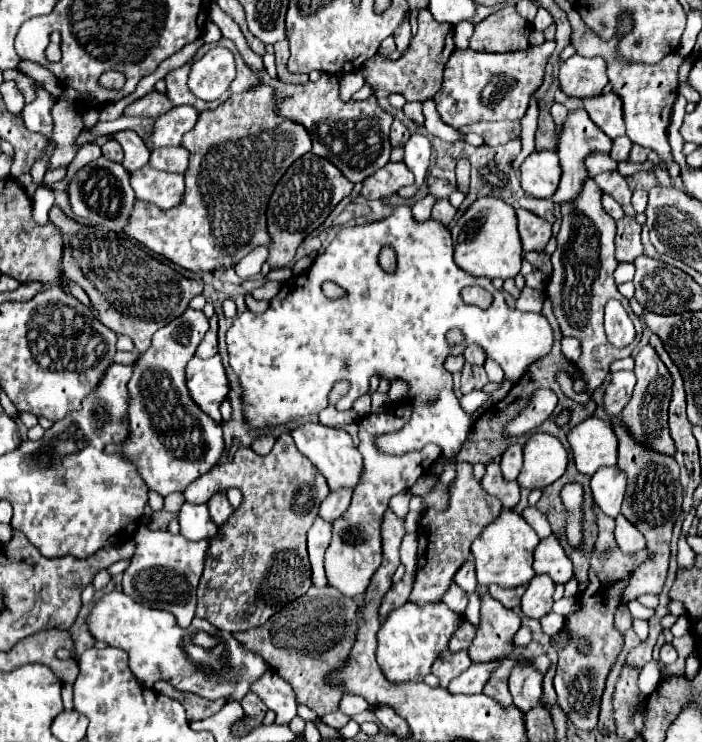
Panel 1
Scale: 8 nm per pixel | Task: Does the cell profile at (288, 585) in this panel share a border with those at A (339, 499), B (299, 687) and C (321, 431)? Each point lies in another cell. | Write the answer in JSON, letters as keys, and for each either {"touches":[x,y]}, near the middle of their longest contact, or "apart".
{"A":{"touches":[321,502]},"B":{"touches":[275,613]},"C":{"touches":[310,461]}}

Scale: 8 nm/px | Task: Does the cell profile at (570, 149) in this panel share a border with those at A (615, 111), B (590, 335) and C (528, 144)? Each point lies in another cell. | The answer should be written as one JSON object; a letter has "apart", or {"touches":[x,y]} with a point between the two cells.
{"A":{"touches":[597,125]},"B":{"touches":[579,194]},"C":"apart"}

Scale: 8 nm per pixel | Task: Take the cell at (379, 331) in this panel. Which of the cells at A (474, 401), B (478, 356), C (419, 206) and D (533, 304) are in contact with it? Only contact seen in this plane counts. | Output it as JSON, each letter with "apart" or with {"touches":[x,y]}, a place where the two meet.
{"A":{"touches":[462,408]},"B":{"touches":[476,344]},"C":{"touches":[416,218]},"D":{"touches":[527,311]}}

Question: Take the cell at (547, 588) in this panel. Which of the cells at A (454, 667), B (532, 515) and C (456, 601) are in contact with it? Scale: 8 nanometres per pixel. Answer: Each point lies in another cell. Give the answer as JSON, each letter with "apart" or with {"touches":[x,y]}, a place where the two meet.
{"A":"apart","B":"apart","C":"apart"}

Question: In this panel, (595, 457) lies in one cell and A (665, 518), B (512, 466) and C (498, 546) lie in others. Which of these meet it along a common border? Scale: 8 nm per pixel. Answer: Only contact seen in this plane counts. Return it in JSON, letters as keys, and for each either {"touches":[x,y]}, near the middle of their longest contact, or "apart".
{"A":{"touches":[617,441]},"B":"apart","C":"apart"}

